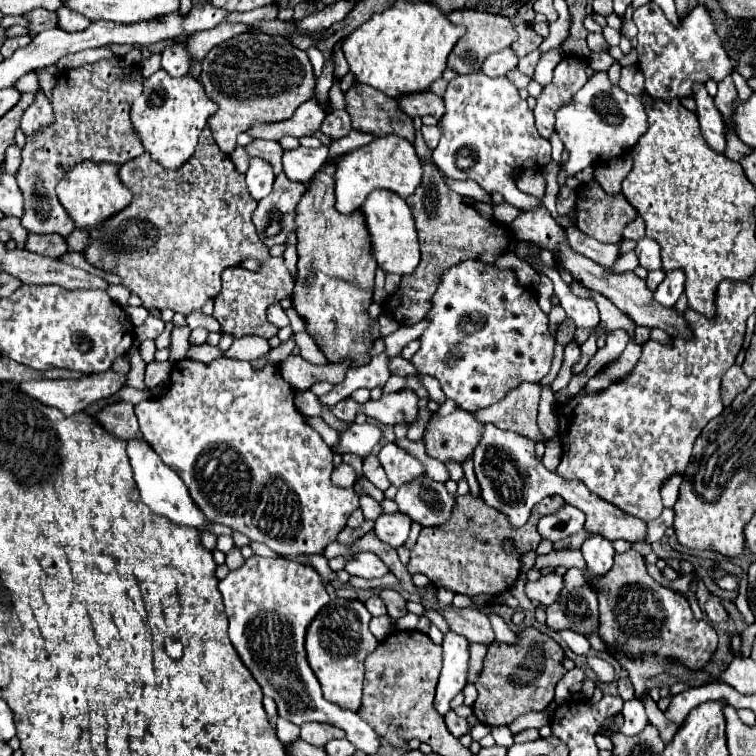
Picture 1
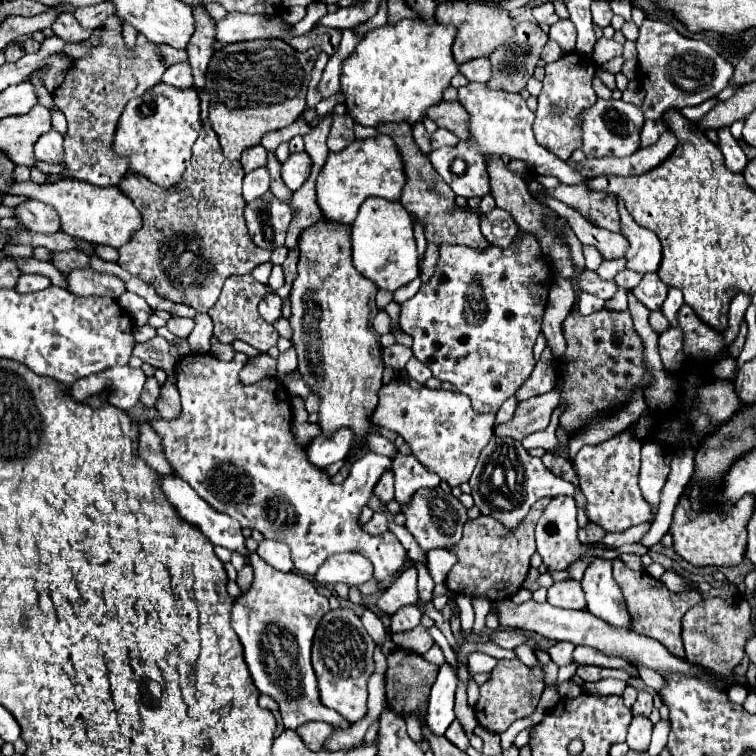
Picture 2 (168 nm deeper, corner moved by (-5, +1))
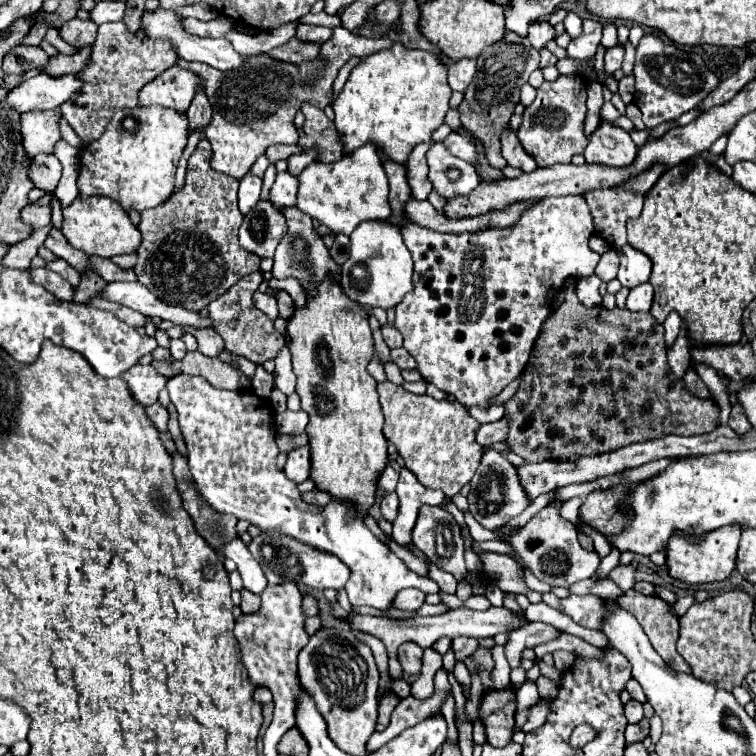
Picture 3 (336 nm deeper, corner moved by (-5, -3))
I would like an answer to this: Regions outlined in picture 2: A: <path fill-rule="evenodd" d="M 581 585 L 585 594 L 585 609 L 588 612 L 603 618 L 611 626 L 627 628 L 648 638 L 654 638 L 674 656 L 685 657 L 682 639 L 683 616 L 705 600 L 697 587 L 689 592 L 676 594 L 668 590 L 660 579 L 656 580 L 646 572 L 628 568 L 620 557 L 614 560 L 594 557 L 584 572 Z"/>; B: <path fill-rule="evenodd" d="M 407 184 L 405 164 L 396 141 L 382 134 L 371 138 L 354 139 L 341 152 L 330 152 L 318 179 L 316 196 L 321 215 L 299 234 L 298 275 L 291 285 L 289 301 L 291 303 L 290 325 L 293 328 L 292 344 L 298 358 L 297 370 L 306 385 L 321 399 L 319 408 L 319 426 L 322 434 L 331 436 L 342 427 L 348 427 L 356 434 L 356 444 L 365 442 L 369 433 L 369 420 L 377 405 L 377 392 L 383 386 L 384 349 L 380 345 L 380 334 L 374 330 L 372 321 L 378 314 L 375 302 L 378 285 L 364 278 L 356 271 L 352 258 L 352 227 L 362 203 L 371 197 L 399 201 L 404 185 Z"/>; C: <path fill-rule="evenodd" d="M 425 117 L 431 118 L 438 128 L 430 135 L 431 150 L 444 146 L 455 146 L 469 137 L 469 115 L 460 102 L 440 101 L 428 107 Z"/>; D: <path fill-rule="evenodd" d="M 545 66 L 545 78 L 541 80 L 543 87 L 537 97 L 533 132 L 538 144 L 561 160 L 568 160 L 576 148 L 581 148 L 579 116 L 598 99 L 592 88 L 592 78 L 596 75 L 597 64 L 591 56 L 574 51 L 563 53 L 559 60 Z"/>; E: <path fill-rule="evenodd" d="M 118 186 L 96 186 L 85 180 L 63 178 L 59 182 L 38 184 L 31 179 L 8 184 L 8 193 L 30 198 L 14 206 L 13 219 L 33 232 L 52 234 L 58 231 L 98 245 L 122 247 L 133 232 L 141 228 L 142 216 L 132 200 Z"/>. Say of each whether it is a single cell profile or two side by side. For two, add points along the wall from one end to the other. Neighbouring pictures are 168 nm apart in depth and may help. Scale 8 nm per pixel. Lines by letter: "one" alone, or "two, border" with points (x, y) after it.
A: two, border (613, 560), (612, 575), (624, 600), (629, 628)
B: two, border (322, 217), (336, 221), (350, 225)
C: two, border (438, 127), (441, 126), (449, 129), (459, 140)
D: one
E: two, border (30, 199), (35, 198), (50, 206), (56, 212), (61, 230)

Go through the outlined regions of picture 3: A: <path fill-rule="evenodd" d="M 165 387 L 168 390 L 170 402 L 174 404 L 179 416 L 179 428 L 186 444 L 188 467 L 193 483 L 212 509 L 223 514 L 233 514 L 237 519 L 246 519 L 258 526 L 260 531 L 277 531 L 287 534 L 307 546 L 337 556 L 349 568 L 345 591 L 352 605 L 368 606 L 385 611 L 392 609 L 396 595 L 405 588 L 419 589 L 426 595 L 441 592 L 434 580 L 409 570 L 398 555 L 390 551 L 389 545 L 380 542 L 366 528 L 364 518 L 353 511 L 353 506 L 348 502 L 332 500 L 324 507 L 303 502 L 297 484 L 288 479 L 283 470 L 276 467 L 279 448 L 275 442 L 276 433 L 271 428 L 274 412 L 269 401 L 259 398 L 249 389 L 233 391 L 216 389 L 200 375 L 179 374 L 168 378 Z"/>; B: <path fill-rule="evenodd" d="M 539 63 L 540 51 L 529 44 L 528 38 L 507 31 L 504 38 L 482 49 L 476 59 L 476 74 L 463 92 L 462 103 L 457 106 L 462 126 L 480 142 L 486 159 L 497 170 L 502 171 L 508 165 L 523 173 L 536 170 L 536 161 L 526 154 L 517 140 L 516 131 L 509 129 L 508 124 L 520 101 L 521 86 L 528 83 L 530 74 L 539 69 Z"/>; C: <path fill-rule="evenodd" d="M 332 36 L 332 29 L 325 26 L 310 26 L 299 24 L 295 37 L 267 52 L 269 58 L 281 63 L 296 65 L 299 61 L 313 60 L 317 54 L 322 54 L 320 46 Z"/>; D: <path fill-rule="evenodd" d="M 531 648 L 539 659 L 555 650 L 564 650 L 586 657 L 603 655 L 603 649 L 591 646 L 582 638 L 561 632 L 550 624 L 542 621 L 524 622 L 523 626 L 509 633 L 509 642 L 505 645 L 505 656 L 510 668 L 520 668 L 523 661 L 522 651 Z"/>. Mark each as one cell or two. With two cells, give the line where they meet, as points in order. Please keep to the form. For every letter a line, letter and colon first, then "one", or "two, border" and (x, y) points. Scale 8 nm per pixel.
A: one
B: two, border (507, 127), (500, 135), (500, 153), (509, 164)
C: two, border (295, 36), (304, 42), (315, 42), (320, 45)
D: two, border (561, 632), (554, 639), (538, 643), (532, 648)

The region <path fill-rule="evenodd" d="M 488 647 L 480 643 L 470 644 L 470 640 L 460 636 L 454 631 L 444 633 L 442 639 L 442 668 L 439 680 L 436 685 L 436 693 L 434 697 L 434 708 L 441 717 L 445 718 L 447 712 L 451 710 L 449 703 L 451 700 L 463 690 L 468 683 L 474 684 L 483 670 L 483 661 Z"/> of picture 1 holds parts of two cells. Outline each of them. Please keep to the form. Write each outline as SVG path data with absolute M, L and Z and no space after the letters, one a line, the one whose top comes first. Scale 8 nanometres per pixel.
M454 631L444 633L442 639L442 668L436 685L434 708L445 718L451 710L449 703L467 685L470 640Z
M473 643L469 646L469 665L467 669L467 683L474 684L483 670L483 661L488 647L480 643Z

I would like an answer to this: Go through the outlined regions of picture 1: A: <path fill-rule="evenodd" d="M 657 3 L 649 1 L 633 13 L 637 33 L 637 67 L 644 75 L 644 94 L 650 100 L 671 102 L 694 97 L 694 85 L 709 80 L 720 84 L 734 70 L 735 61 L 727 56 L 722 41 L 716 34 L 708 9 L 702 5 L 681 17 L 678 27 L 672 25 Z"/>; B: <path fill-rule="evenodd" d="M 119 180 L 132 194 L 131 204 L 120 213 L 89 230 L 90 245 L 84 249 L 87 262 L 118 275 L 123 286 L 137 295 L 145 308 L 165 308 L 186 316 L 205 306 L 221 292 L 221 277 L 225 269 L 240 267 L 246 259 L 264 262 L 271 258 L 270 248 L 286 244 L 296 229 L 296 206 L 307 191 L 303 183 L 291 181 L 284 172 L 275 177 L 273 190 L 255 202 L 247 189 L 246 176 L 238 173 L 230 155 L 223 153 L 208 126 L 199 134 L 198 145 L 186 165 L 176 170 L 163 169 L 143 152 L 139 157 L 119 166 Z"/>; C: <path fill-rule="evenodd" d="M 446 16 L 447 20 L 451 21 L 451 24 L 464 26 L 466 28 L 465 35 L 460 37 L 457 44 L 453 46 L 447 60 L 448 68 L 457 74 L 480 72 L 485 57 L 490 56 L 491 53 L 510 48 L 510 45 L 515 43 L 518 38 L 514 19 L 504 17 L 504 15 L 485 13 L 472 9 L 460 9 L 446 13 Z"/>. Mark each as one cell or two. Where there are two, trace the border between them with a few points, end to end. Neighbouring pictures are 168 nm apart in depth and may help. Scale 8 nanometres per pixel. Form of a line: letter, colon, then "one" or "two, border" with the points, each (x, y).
A: one
B: two, border (257, 202), (251, 213), (251, 222), (258, 238), (269, 248)
C: one

